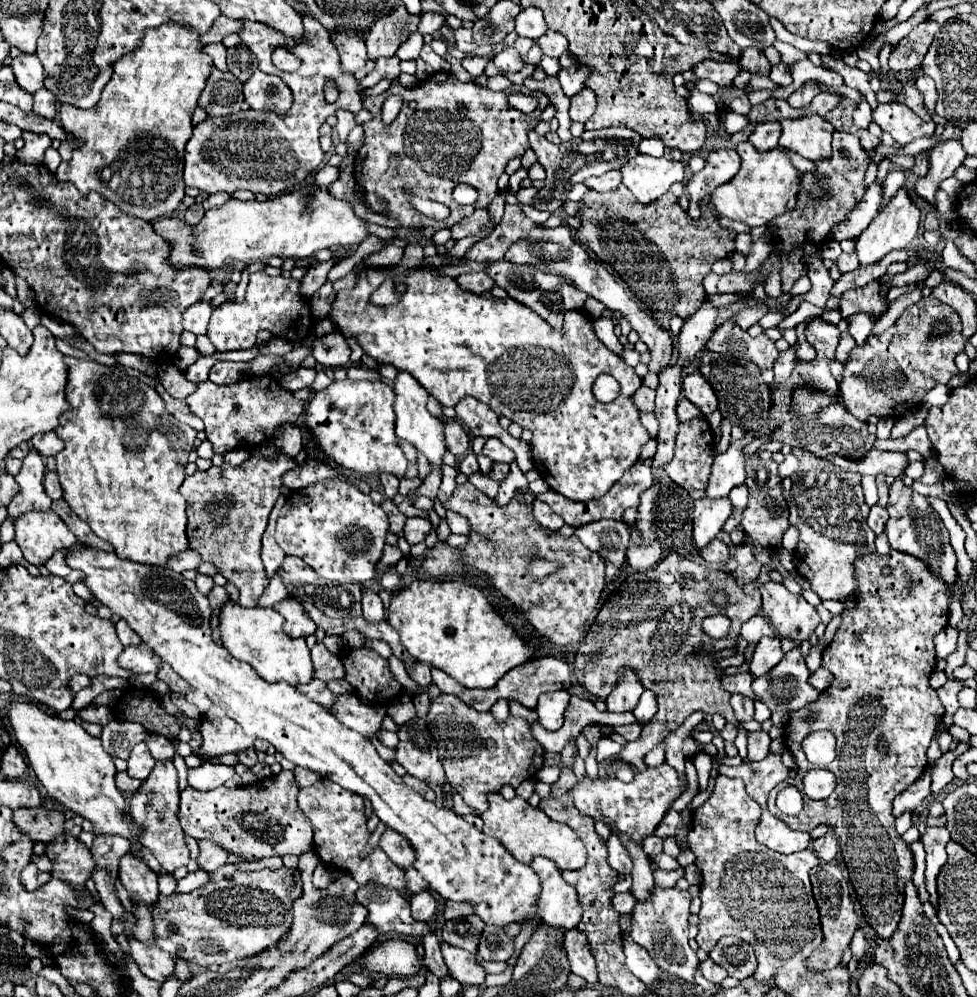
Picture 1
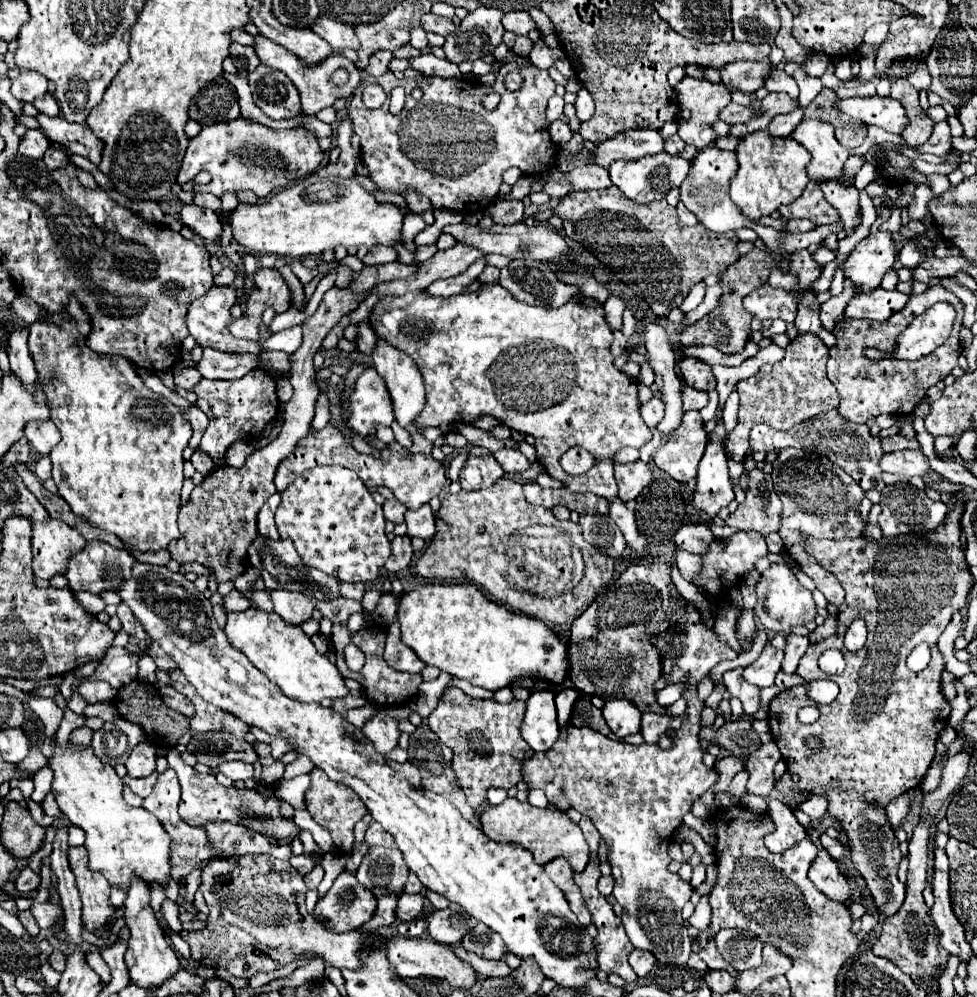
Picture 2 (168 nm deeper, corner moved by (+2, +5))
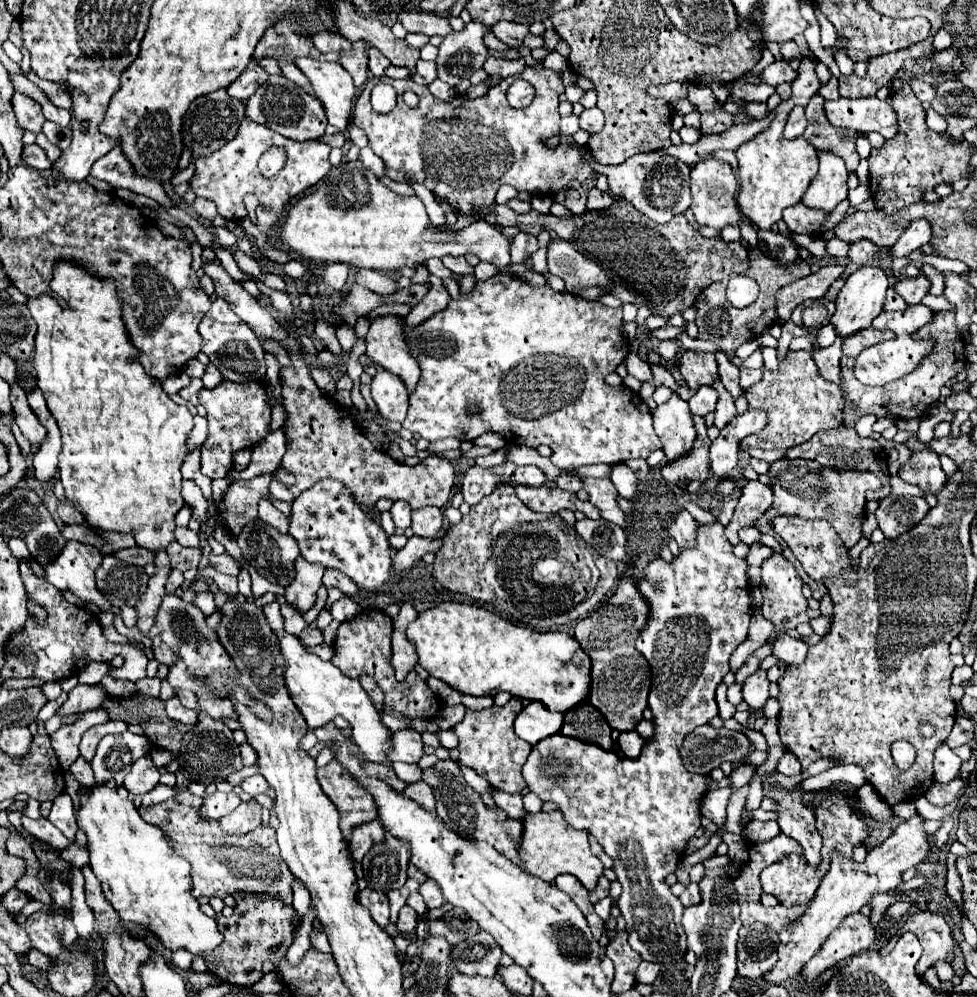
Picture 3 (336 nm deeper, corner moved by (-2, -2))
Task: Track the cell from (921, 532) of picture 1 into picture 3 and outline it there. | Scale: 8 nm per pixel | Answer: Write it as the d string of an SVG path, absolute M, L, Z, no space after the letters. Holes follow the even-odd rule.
M888 495L880 501L876 509L878 527L886 539L900 537L914 529L930 511L930 505L924 497L898 497Z

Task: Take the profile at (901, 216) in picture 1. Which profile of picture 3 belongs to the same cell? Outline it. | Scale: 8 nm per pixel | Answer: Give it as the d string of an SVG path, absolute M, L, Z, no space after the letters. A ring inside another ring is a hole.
M862 265L852 275L848 275L846 285L840 289L838 299L836 299L836 313L830 319L836 325L836 333L840 337L846 337L846 335L852 335L860 329L868 329L872 319L876 315L880 315L880 311L884 309L888 287L890 287L888 275L878 265Z

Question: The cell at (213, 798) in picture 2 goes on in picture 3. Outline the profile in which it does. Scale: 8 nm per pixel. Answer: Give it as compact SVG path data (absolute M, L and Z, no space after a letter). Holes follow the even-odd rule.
M214 791L210 795L204 795L204 803L198 809L198 815L206 821L218 821L220 817L232 813L238 805L240 805L240 799L236 793Z

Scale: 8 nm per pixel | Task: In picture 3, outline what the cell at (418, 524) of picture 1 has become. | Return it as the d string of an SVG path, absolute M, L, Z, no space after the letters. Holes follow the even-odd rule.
M428 507L428 509L412 511L412 531L418 537L436 539L440 535L442 521L444 521L444 513L438 507Z

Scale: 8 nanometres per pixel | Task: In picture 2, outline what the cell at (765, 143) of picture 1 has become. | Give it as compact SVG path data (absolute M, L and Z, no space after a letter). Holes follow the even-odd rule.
M796 108L792 112L786 112L786 114L778 114L768 130L772 136L790 136L792 130L796 130L796 126L802 122L802 108Z

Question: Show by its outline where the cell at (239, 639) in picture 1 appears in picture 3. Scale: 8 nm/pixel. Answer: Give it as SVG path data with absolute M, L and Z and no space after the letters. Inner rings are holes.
M288 633L278 635L278 649L286 663L284 665L286 689L290 693L290 699L306 719L308 727L310 729L322 727L328 721L332 721L332 717L342 715L354 729L352 739L360 747L360 755L366 761L390 765L390 761L386 759L386 751L390 749L390 731L380 723L378 709L372 705L362 685L356 679L350 679L344 673L340 673L340 669L330 661L322 661L316 653L308 653L306 645L300 641L298 635L288 635Z

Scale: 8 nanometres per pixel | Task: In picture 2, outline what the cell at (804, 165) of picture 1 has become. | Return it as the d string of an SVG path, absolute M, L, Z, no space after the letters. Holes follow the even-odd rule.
M830 180L826 184L820 184L824 198L838 210L840 220L844 224L844 230L848 234L854 232L854 228L860 222L860 206L858 206L858 190L854 186L842 186L840 180Z

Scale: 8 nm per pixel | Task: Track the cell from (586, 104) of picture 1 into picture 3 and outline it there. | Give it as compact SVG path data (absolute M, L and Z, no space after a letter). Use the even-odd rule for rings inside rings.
M598 107L584 109L580 115L580 127L586 129L588 133L598 133L604 127L604 115Z

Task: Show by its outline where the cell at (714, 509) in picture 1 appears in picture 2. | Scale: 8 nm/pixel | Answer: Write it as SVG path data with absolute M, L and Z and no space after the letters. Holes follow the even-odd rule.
M710 434L710 442L700 460L696 474L694 506L708 516L716 516L720 508L726 508L734 500L734 492L728 480L728 462L724 442Z

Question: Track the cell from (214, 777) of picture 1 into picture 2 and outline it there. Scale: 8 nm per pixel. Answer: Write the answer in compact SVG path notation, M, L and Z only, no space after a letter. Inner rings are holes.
M224 762L218 770L220 770L222 774L226 774L228 778L232 778L234 782L236 782L236 780L246 782L246 780L252 778L252 774L254 774L254 766L252 766L252 764L246 764L246 762Z

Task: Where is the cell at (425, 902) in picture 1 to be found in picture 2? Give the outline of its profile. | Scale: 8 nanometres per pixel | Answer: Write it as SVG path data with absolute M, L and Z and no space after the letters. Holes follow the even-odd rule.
M402 894L398 898L398 908L396 908L396 918L402 922L412 922L420 918L424 910L424 896L422 894Z

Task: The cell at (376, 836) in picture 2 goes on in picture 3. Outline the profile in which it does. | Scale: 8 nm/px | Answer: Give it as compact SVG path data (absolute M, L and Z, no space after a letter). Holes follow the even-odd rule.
M370 821L368 825L358 825L352 833L352 839L350 839L350 853L352 853L352 859L354 861L362 861L362 857L376 845L384 841L384 829L380 825L380 821Z

